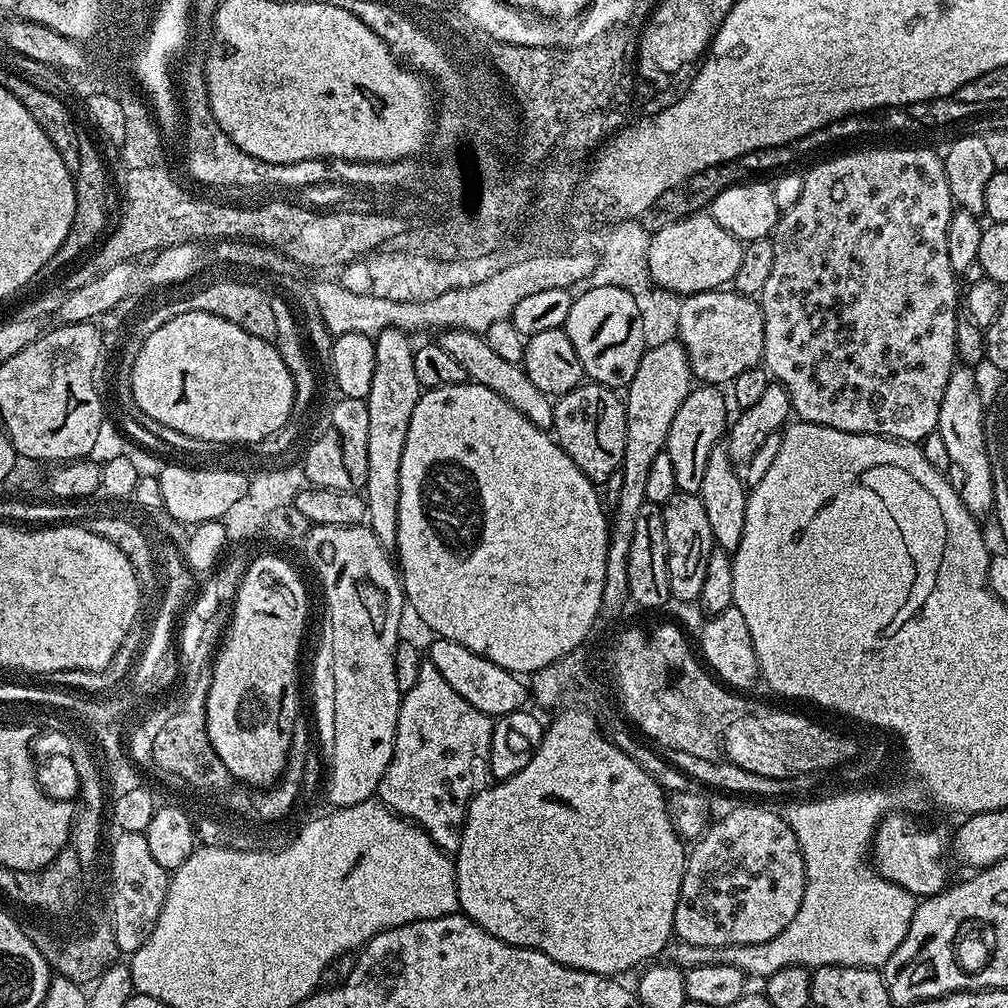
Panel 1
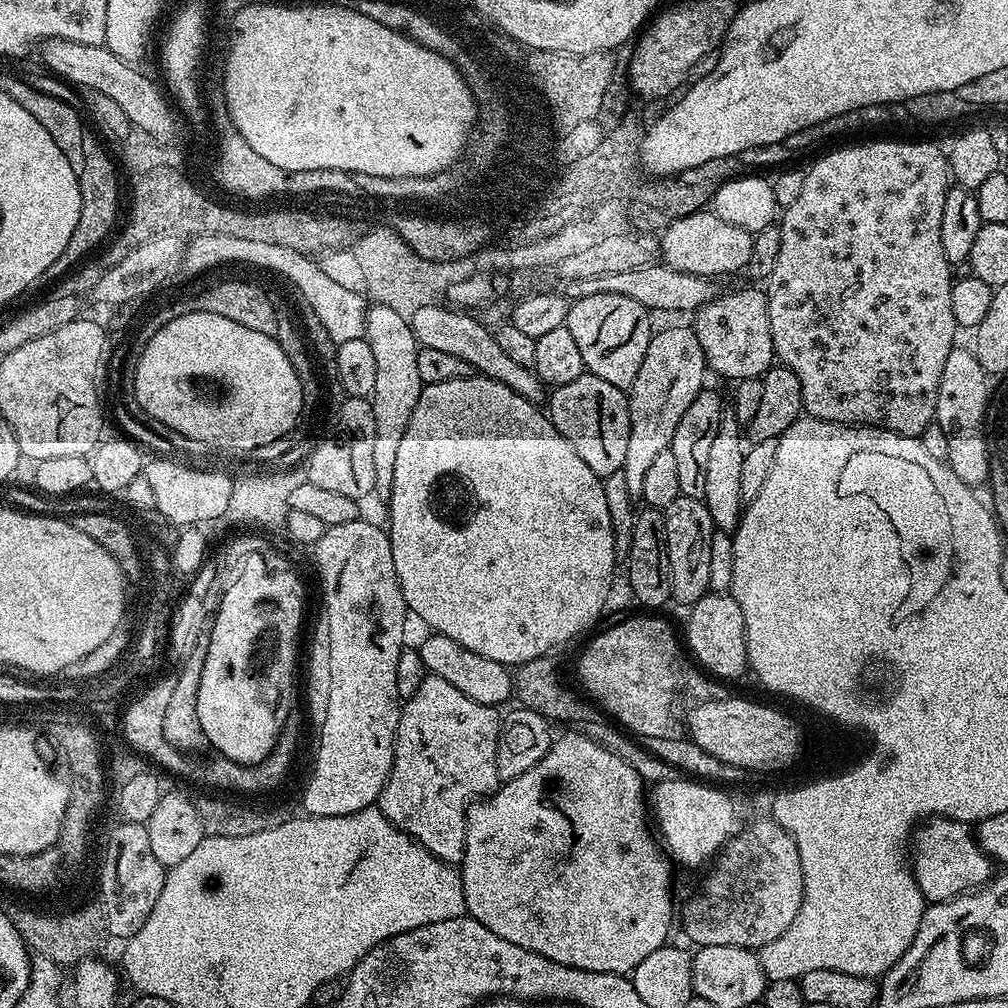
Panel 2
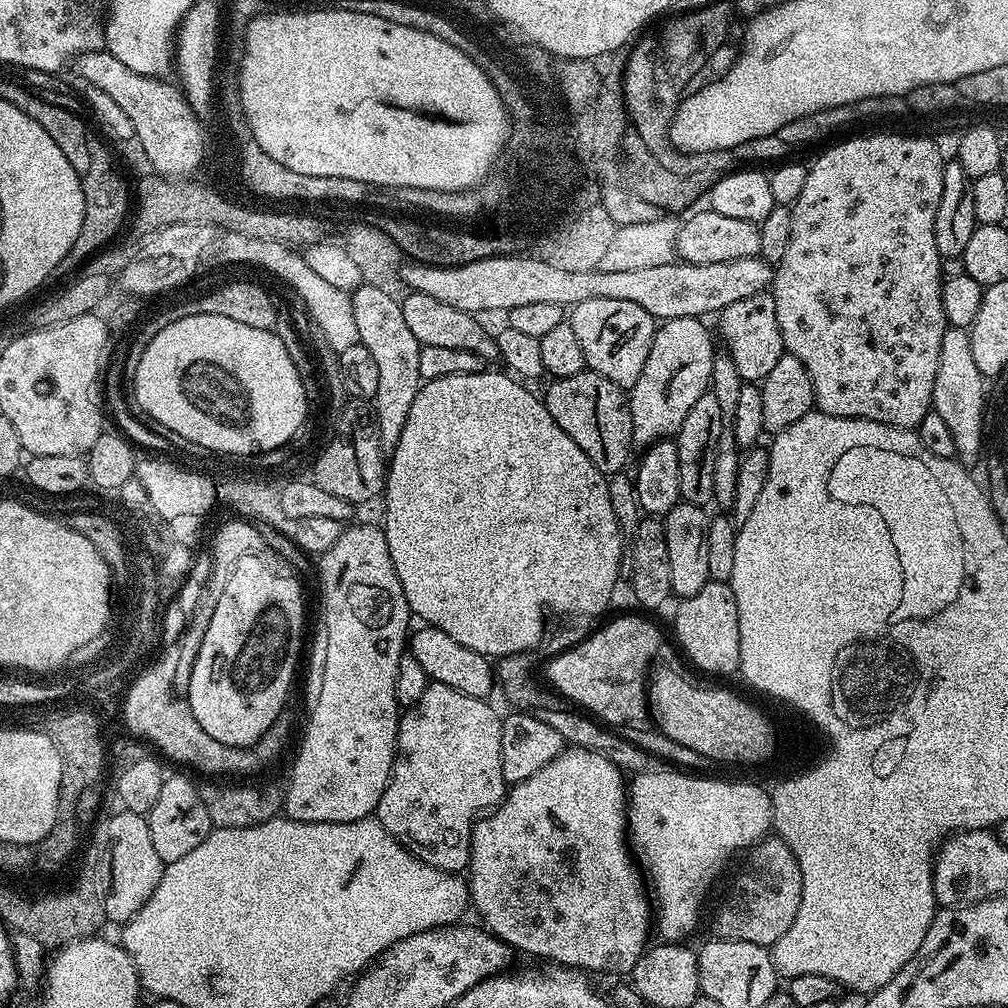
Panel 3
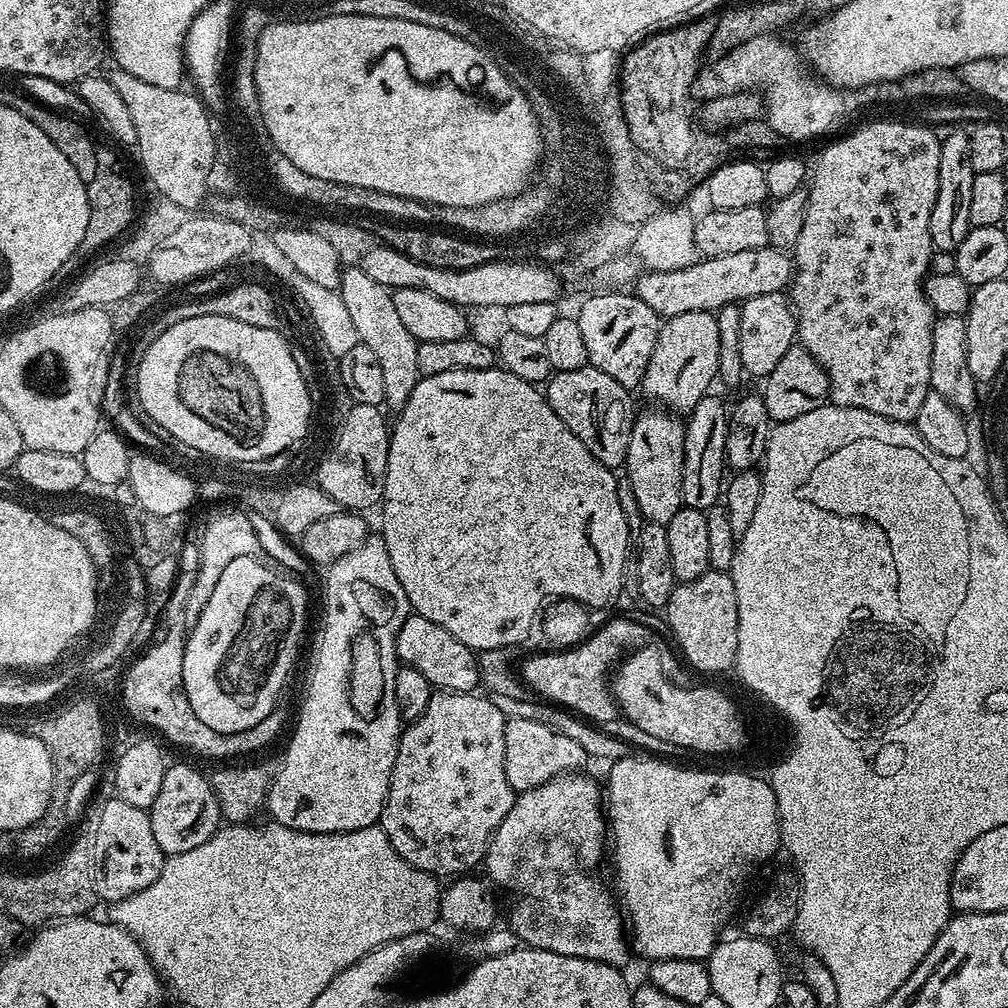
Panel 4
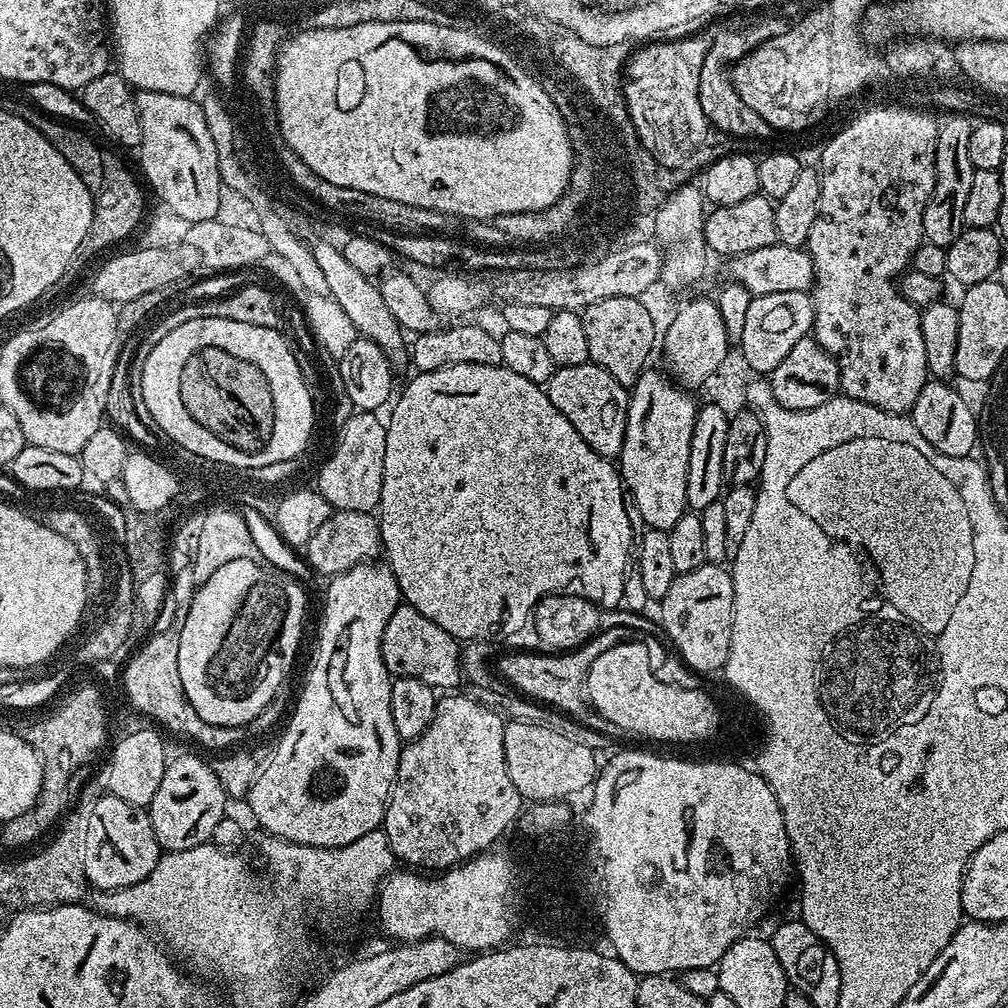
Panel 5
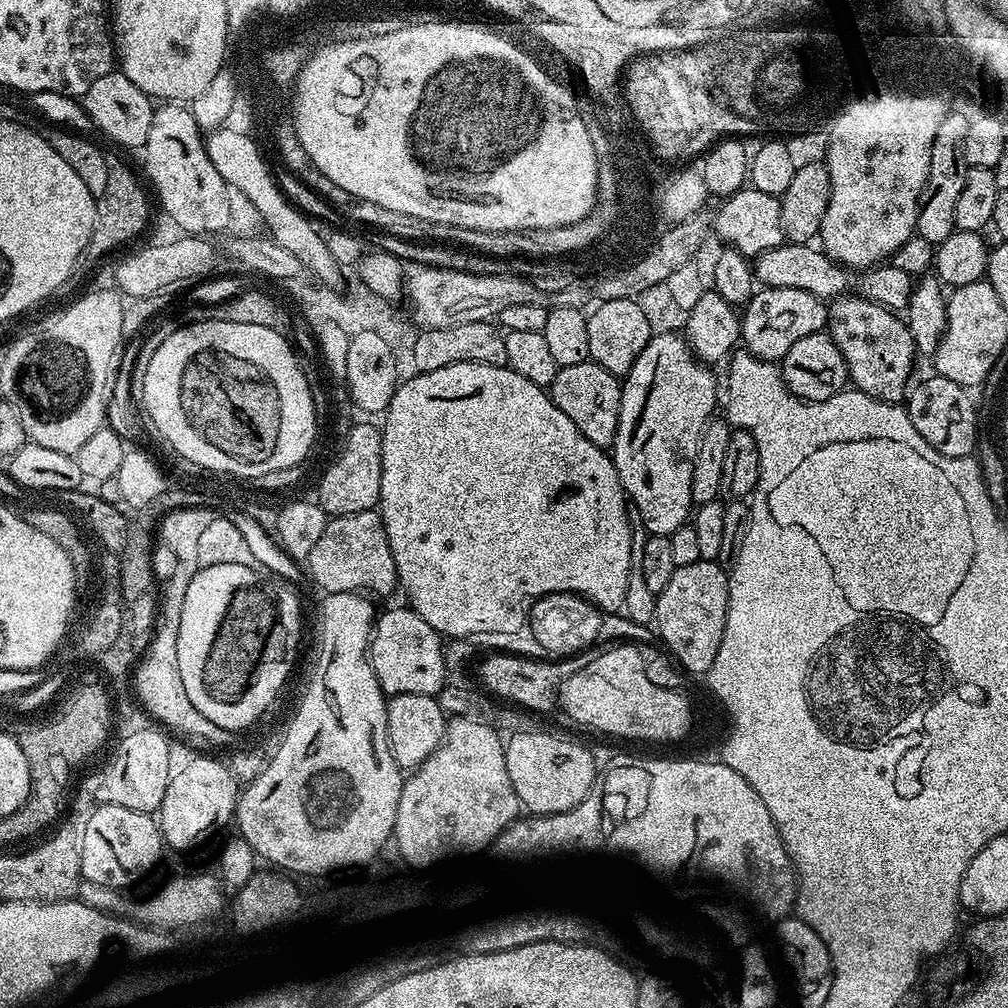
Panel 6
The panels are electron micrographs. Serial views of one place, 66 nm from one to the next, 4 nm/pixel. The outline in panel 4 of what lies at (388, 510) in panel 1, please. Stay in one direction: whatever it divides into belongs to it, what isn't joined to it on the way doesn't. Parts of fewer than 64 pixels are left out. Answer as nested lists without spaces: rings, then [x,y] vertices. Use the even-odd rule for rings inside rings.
[[[348,266],[341,271],[338,291],[346,310],[350,312],[359,343],[370,346],[370,351],[378,357],[382,366],[383,403],[389,404],[393,410],[404,408],[421,378],[418,370],[418,342],[401,321],[392,301],[392,292],[374,282],[374,278],[370,278],[370,274],[358,266]]]

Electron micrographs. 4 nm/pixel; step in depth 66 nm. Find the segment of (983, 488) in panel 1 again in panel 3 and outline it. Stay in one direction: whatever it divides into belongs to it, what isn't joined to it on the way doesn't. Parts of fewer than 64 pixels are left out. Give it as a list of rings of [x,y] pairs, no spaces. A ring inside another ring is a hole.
[[[949,326],[942,334],[942,351],[938,353],[938,378],[934,378],[932,407],[945,420],[950,434],[954,434],[956,456],[961,461],[969,462],[976,455],[980,456],[985,447],[985,401],[986,377],[978,370],[970,351],[969,329]]]

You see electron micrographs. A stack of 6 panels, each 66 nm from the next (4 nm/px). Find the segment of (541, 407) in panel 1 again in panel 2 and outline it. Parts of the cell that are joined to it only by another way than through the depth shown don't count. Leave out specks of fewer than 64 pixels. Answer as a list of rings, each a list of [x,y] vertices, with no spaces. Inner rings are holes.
[[[435,302],[415,310],[410,317],[410,323],[416,343],[421,348],[443,350],[445,354],[462,358],[462,362],[471,366],[473,373],[490,378],[494,382],[502,382],[502,386],[508,386],[510,390],[514,390],[514,394],[520,394],[530,403],[539,405],[546,396],[544,381],[539,380],[532,368],[512,361],[502,351],[502,346],[498,346],[495,331],[491,327],[488,329],[482,321],[475,320],[472,316],[474,315],[467,311]]]

